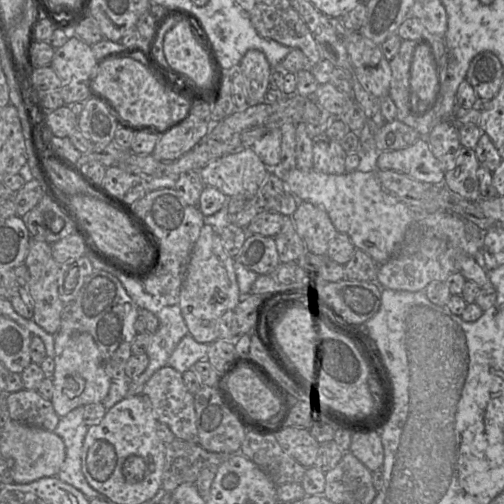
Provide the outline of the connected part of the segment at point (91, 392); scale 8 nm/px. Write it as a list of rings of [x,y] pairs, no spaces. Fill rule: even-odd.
[[[60,330],[54,335],[54,375],[51,403],[60,417],[88,404],[102,403],[107,396],[111,379],[106,374],[100,351],[86,333]]]

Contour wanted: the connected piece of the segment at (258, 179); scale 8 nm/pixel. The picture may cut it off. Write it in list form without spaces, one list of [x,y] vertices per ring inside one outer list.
[[[251,148],[242,149],[211,161],[198,171],[206,186],[214,187],[228,198],[252,198],[266,182],[269,169],[256,158]]]

